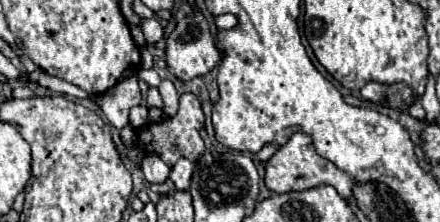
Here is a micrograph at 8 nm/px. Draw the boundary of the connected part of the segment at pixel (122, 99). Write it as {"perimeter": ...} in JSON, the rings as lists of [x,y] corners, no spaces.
{"perimeter":[[[132,75],[112,87],[108,93],[96,99],[96,105],[106,113],[106,119],[116,127],[122,129],[128,125],[128,113],[134,105],[142,103],[142,93],[138,89],[138,79]]]}

